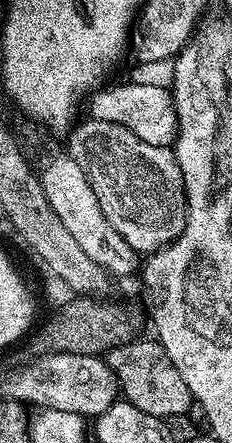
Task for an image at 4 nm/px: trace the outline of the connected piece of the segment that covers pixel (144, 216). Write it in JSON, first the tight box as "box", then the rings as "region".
{"box":[69,118,186,254],"region":[[[89,118],[83,119],[83,124],[69,129],[70,135],[70,152],[69,155],[74,157],[79,164],[83,165],[90,177],[90,185],[94,187],[94,192],[99,196],[103,205],[112,207],[118,211],[118,220],[113,221],[113,226],[130,244],[130,247],[139,254],[153,254],[160,248],[166,247],[172,243],[178,235],[182,233],[182,228],[186,225],[186,185],[182,183],[182,171],[178,165],[178,160],[174,157],[173,151],[170,148],[161,148],[160,146],[148,146],[148,142],[144,142],[140,138],[136,138],[136,134],[132,134],[132,130],[128,130],[119,124],[112,122],[104,122],[103,120],[92,120]]]}

